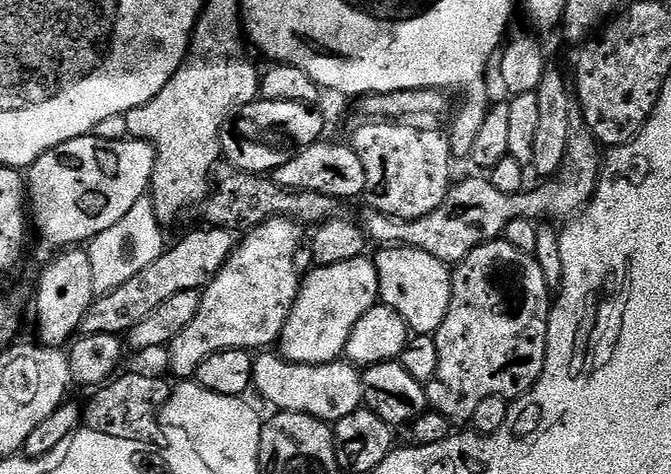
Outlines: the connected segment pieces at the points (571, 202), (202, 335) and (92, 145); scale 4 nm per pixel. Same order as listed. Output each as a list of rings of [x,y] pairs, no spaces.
[[[574,114],[570,118],[569,134],[566,137],[566,158],[560,171],[540,182],[537,188],[529,187],[511,196],[502,194],[502,190],[492,185],[491,179],[479,180],[478,177],[472,176],[461,184],[453,183],[443,202],[422,218],[395,220],[392,216],[365,207],[364,213],[358,217],[358,224],[373,245],[376,243],[376,246],[403,246],[422,250],[438,258],[443,264],[455,266],[466,258],[466,254],[470,254],[470,250],[491,240],[501,239],[510,222],[522,219],[540,222],[545,219],[544,215],[553,216],[556,220],[561,219],[560,221],[575,217],[596,192],[601,167],[601,145],[584,123],[583,116]]]
[[[273,216],[264,224],[251,229],[245,240],[241,239],[232,252],[232,256],[218,270],[216,277],[200,292],[198,314],[194,314],[194,322],[178,334],[166,349],[168,368],[176,378],[195,377],[198,366],[210,354],[221,352],[227,348],[246,348],[249,350],[268,350],[279,341],[282,330],[286,326],[286,318],[290,318],[290,310],[296,301],[302,276],[294,270],[294,252],[302,244],[300,238],[301,225],[295,220],[287,220],[285,216]]]
[[[91,134],[62,142],[42,154],[26,172],[26,196],[30,201],[30,216],[36,219],[36,228],[53,244],[53,249],[63,250],[80,246],[94,239],[102,230],[110,230],[114,222],[126,218],[126,210],[134,202],[145,199],[152,183],[156,152],[145,140],[103,140]]]

